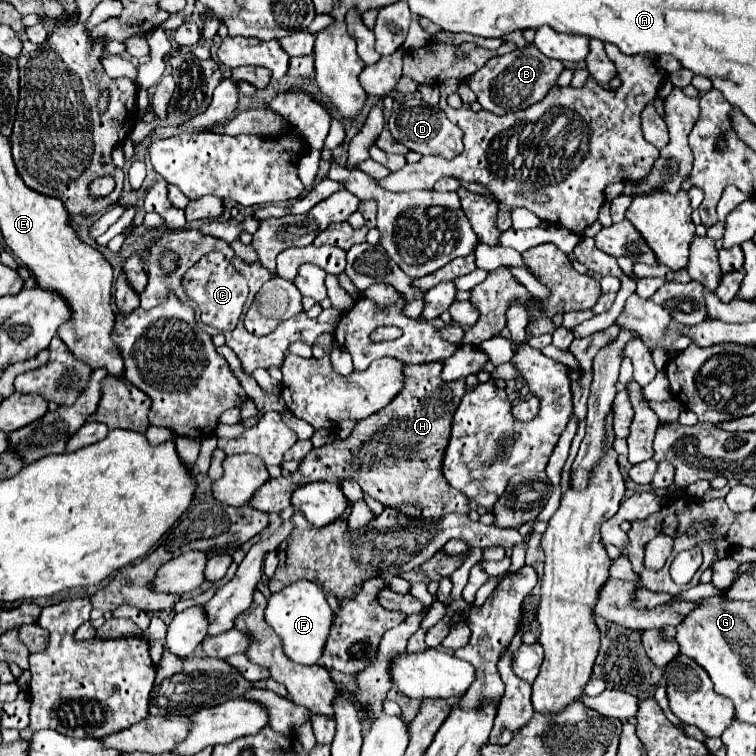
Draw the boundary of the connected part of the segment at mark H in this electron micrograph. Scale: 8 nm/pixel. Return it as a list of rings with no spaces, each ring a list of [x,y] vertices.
[[[442,363],[406,365],[404,393],[398,393],[392,399],[392,405],[386,405],[380,409],[380,413],[372,413],[372,417],[358,421],[346,439],[312,449],[292,475],[270,479],[260,493],[252,497],[250,505],[264,513],[280,513],[282,509],[290,507],[292,493],[300,485],[314,481],[342,485],[344,481],[354,481],[366,495],[384,503],[386,507],[402,511],[408,517],[440,519],[448,513],[468,515],[468,497],[452,489],[442,471],[444,453],[450,443],[452,415],[466,393],[466,383],[444,383],[440,379],[440,369]]]

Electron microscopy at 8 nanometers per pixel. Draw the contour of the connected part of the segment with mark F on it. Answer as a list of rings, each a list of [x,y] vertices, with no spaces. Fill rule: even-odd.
[[[298,581],[284,587],[280,593],[270,595],[266,607],[266,621],[284,641],[284,653],[288,655],[288,659],[300,665],[314,665],[324,653],[328,633],[334,623],[334,613],[324,593],[312,581]]]

